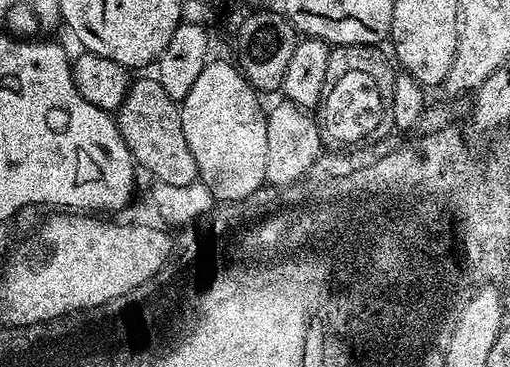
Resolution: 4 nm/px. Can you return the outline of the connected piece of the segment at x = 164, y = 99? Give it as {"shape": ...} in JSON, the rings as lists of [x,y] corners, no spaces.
{"shape":[[[135,77],[130,84],[130,91],[116,111],[118,130],[126,146],[130,149],[135,163],[142,166],[157,181],[164,184],[192,184],[199,181],[196,158],[192,156],[192,148],[188,148],[188,140],[184,140],[182,112],[179,103],[173,102],[160,88],[157,77]]]}

